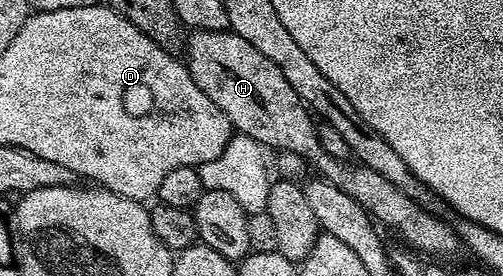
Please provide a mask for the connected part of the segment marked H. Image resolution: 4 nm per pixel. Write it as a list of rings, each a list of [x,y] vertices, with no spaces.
[[[230,29],[192,30],[186,55],[185,70],[191,74],[193,81],[197,81],[199,94],[205,96],[215,108],[221,109],[225,117],[229,117],[232,128],[238,134],[253,137],[253,141],[257,141],[264,149],[272,147],[275,153],[288,151],[302,157],[310,166],[312,163],[322,178],[337,185],[337,189],[344,193],[349,193],[349,197],[353,197],[376,224],[384,228],[392,227],[416,252],[427,257],[443,257],[439,255],[451,255],[455,250],[460,250],[458,230],[427,211],[431,209],[424,204],[397,189],[393,181],[385,181],[385,177],[381,177],[381,173],[373,173],[373,169],[351,161],[334,160],[325,153],[318,141],[316,120],[307,104],[301,101],[301,97],[297,97],[297,93],[293,93],[293,85],[285,81],[281,69],[277,69],[269,57],[257,53],[257,49],[253,49],[245,37]]]

